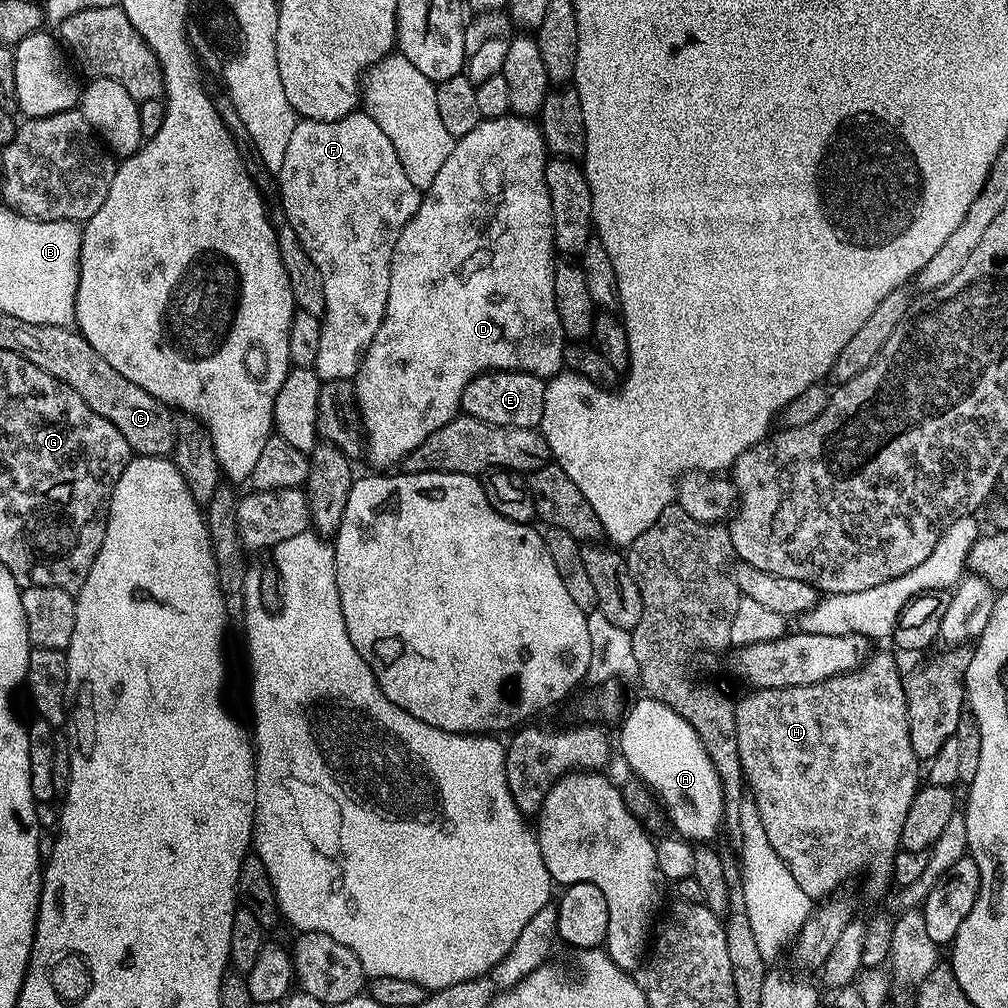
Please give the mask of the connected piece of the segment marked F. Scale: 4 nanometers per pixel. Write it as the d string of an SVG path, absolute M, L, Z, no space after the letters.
M357 110L348 116L343 116L337 120L306 120L297 119L294 130L290 134L290 142L286 142L286 154L282 158L282 166L278 173L278 196L284 205L284 213L288 219L288 224L296 228L298 238L314 266L318 266L318 274L322 274L322 282L326 286L326 306L324 315L320 321L320 341L318 342L318 358L314 365L316 373L321 381L325 380L352 380L356 371L360 369L360 362L364 358L364 351L370 346L374 334L384 317L386 310L386 298L390 294L390 262L394 254L394 246L398 242L398 234L414 218L422 199L421 189L406 178L406 170L402 170L402 162L398 162L398 150L394 150L394 142L386 138L386 133L378 122L364 110Z

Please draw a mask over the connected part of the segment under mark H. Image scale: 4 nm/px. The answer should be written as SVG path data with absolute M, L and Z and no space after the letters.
M888 652L869 655L868 659L856 669L834 678L826 678L822 682L814 682L810 686L794 686L793 688L757 688L749 691L749 696L735 701L736 706L736 738L738 740L738 758L744 771L744 783L750 798L758 806L758 814L762 814L762 827L766 829L766 838L770 838L770 846L774 846L774 854L782 858L784 865L794 874L794 882L806 890L806 894L814 902L819 902L835 893L839 884L847 882L851 876L868 871L868 888L872 892L884 892L890 887L892 877L892 860L900 848L902 826L906 822L906 810L910 810L910 802L917 788L922 784L922 761L914 754L914 746L910 746L910 726L908 725L908 699L904 693L906 684L900 680L900 672L896 669L896 660Z

